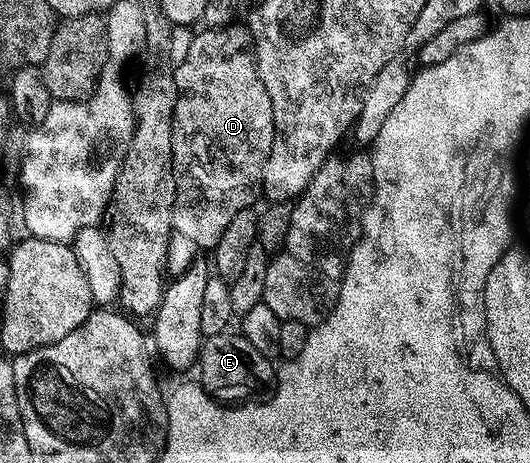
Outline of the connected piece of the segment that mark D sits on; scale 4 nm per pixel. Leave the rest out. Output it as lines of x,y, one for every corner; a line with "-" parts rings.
233,22
224,27
208,26
205,32
196,32
190,42
190,50
182,64
174,68
176,77
176,109
174,110
174,122
172,123
172,172
176,175
176,201
172,207
172,226
178,234
186,234
191,238
197,249
215,249
218,238
230,226
230,221
242,210
252,208
256,199
262,196
262,181
264,179
264,164
272,153
272,144
276,141
276,127
274,126
274,106
270,106
270,94
266,94
266,86
262,86
262,78
258,74
256,65
256,53
252,43
252,30
247,23

